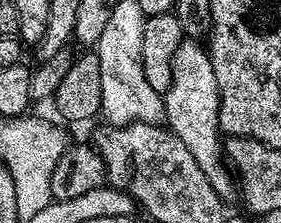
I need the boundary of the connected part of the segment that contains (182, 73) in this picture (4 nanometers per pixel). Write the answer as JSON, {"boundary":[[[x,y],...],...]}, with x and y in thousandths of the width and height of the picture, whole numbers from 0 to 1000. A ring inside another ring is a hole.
{"boundary":[[[658,179],[633,215],[633,233],[619,233],[605,395],[577,435],[584,444],[580,543],[591,552],[594,578],[609,583],[619,610],[633,610],[633,628],[648,628],[648,646],[662,646],[676,700],[690,700],[690,722],[705,735],[705,753],[719,753],[733,807],[747,807],[747,843],[762,843],[762,861],[776,861],[783,888],[822,892],[822,870],[836,874],[843,865],[847,834],[797,704],[797,641],[783,578],[776,359],[762,359],[762,287],[747,269],[740,229],[708,184]]]}

